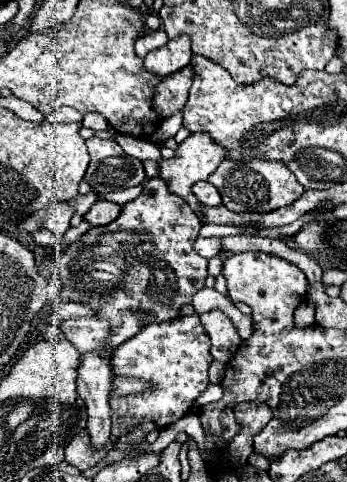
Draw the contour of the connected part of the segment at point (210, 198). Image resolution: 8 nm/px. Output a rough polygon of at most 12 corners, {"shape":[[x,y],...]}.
{"shape":[[208,181],[196,183],[192,193],[202,205],[222,203],[220,193]]}

